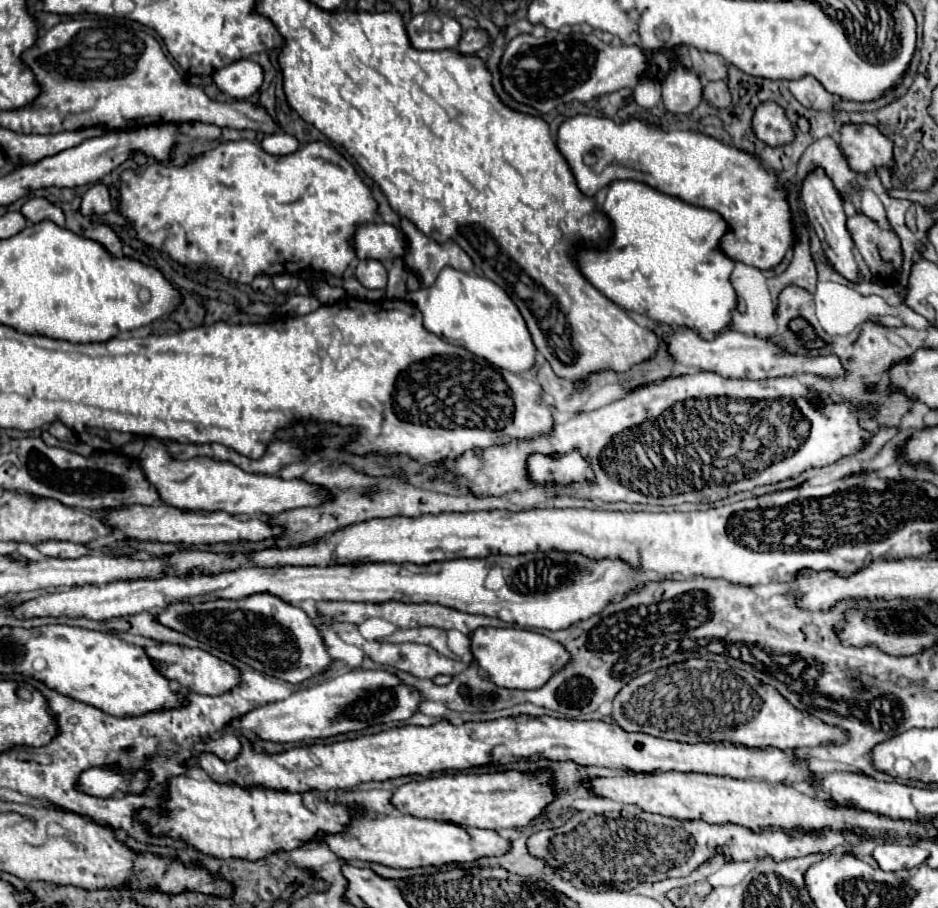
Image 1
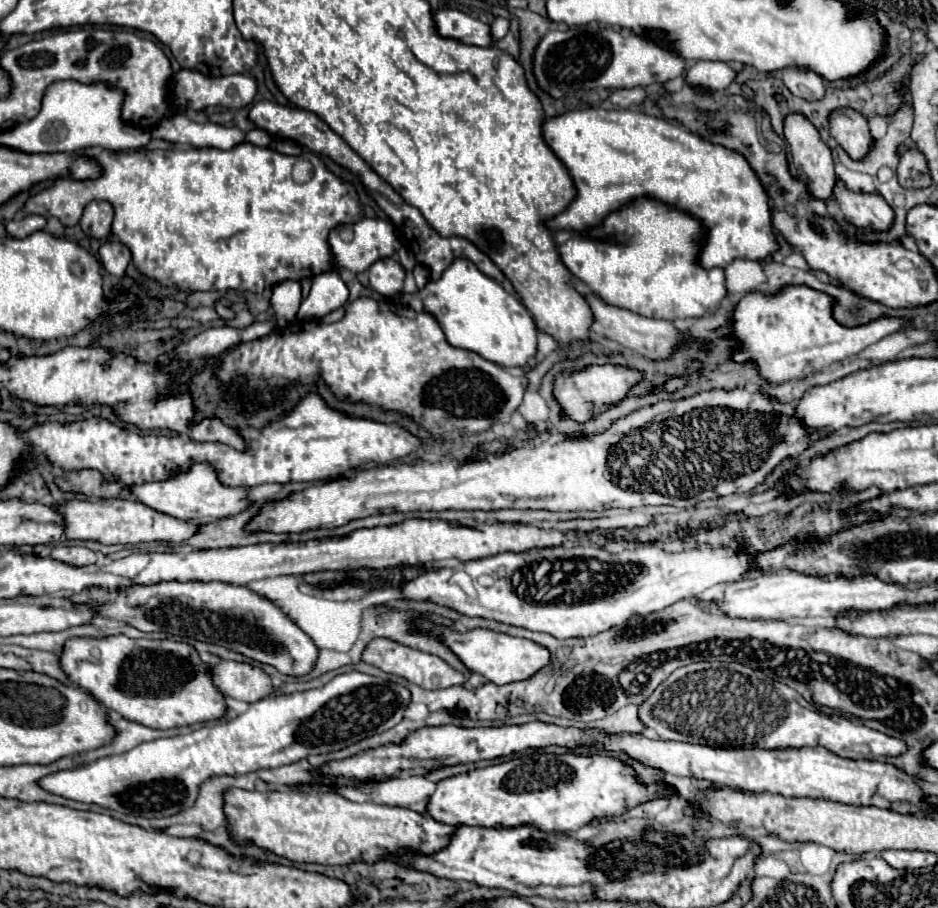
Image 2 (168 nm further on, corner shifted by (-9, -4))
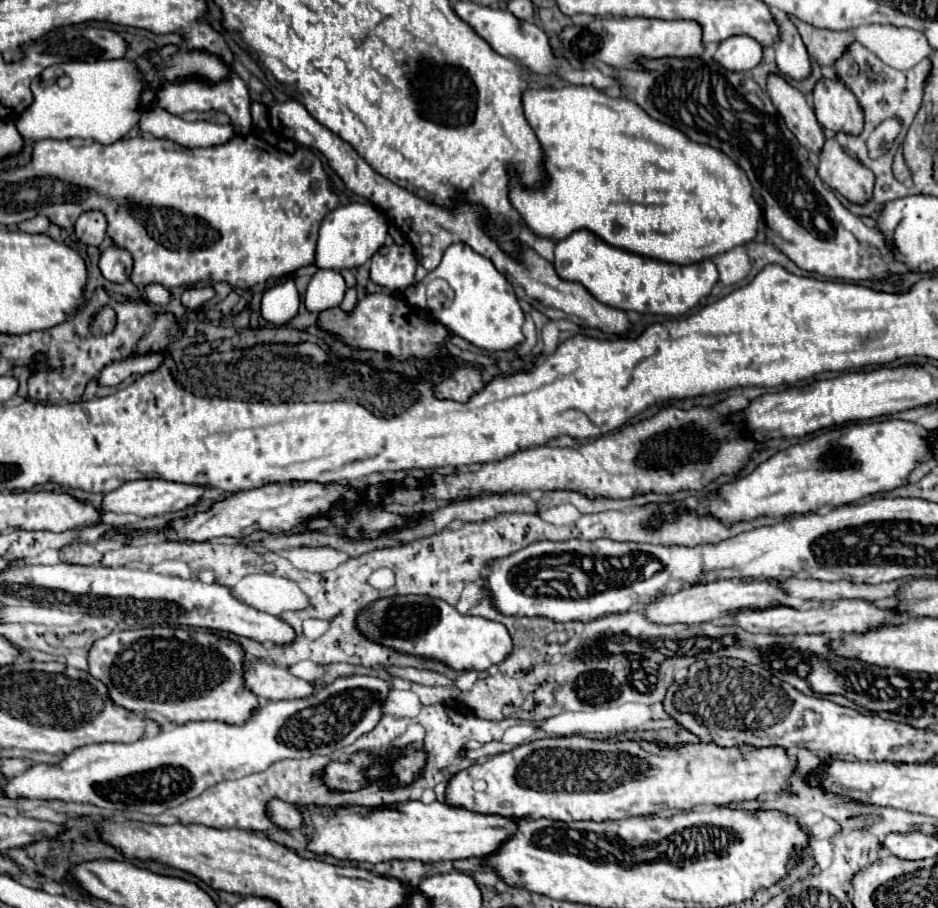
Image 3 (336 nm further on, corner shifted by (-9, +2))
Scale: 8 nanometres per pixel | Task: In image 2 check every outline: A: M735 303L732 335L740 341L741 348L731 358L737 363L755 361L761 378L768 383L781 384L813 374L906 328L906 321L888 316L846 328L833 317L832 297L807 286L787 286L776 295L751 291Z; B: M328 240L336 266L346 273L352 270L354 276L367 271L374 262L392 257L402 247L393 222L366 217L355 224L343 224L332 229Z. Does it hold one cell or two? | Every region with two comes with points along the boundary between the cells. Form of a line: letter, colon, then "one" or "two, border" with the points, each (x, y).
A: one
B: one

